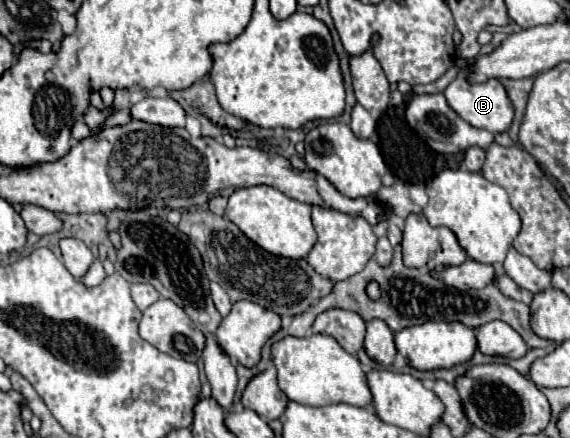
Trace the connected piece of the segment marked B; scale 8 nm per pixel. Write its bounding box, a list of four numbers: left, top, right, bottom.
[444,58,514,134]

